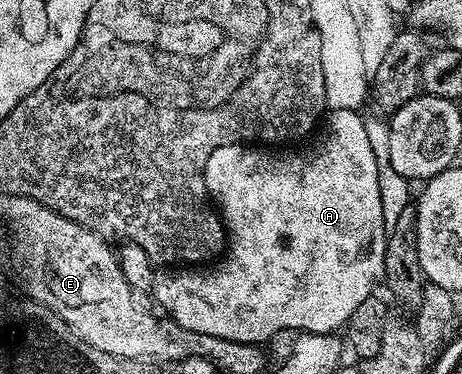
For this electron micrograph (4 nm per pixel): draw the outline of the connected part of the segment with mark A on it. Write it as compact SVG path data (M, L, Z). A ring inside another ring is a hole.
M330 110L324 116L323 126L320 128L321 136L319 136L319 131L310 147L305 147L302 151L289 151L282 159L277 155L272 155L269 152L272 150L266 149L264 146L243 143L223 145L219 149L215 149L215 153L211 153L211 157L207 157L205 184L209 190L210 200L219 208L219 214L224 222L227 232L227 250L220 262L213 265L218 265L218 267L210 266L205 269L210 269L210 271L201 269L154 270L152 298L157 298L158 305L170 315L168 318L172 322L183 325L183 329L195 329L195 333L211 333L211 337L223 337L227 341L258 345L268 344L268 339L272 335L279 334L280 331L330 334L340 332L348 324L351 313L355 313L355 309L359 309L359 305L363 305L363 301L367 301L367 297L378 290L377 287L385 278L385 236L387 232L381 222L379 169L375 153L371 153L371 141L367 137L365 119L361 114L360 110Z

